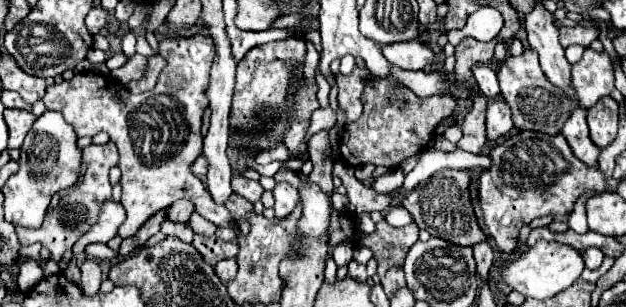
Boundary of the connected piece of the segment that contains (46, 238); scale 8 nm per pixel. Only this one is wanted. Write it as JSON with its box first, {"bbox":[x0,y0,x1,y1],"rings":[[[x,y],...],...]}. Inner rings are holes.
{"bbox":[33,143,117,263],"rings":[[[115,143],[105,145],[89,145],[83,149],[81,176],[73,187],[69,187],[63,195],[57,195],[57,205],[49,207],[45,213],[45,221],[39,229],[33,229],[33,243],[41,243],[51,251],[51,259],[55,263],[61,261],[63,253],[69,251],[77,239],[83,237],[99,219],[99,211],[103,203],[111,197],[109,169],[117,165],[117,147]]]}

